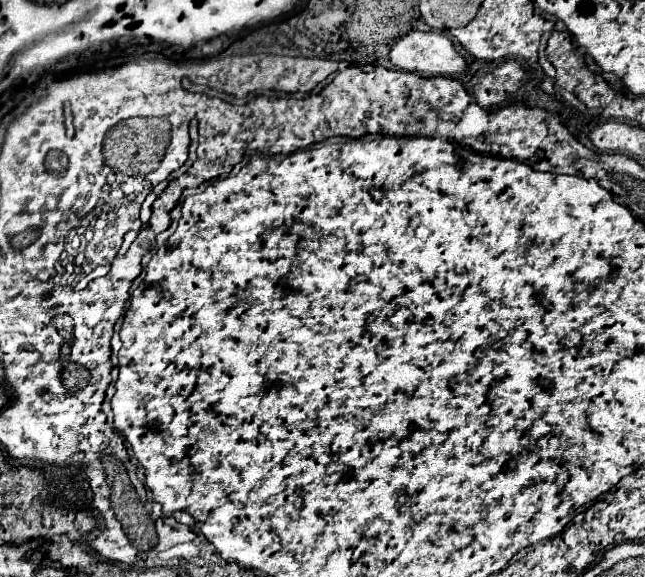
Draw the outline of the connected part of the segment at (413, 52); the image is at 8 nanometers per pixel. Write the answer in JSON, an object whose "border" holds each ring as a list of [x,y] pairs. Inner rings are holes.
{"border":[[[409,32],[391,48],[389,60],[405,72],[419,72],[425,76],[449,76],[465,70],[465,60],[453,48],[453,42],[439,32]]]}

